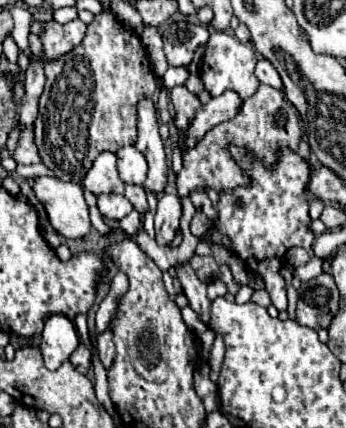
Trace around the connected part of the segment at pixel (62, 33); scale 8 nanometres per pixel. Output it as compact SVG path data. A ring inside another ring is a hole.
M81 19L69 21L67 25L49 21L41 35L41 43L43 43L43 49L49 55L49 59L57 59L57 57L69 53L73 47L77 47L77 43L81 43L81 39L85 37L85 27L87 25Z

